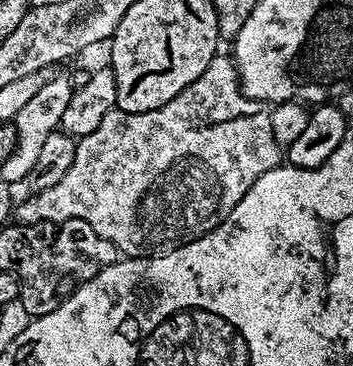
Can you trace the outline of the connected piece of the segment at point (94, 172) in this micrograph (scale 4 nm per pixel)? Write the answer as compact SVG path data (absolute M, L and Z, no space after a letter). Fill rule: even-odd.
M222 52L215 54L212 64L208 64L208 68L204 68L204 72L200 72L200 76L196 76L196 80L192 80L192 84L188 84L188 88L184 88L184 92L172 96L172 100L168 100L168 104L164 104L152 112L133 114L117 108L110 110L94 132L77 139L75 159L64 176L56 184L53 184L52 188L31 193L30 198L24 199L19 206L17 203L17 221L22 224L36 222L57 224L73 218L84 220L84 224L92 224L92 228L96 228L96 232L100 232L100 236L104 236L104 240L112 240L112 244L117 248L119 255L128 258L154 258L157 254L167 254L200 236L204 236L212 228L219 226L228 216L228 212L232 212L232 208L236 208L236 204L240 204L244 192L248 192L248 188L252 188L252 184L256 184L256 180L260 180L260 176L264 176L264 172L268 172L273 166L279 165L284 158L276 136L272 136L270 110L263 103L248 97L243 92L242 85L238 82L238 67L235 66L233 57L226 55L225 58L224 54Z

